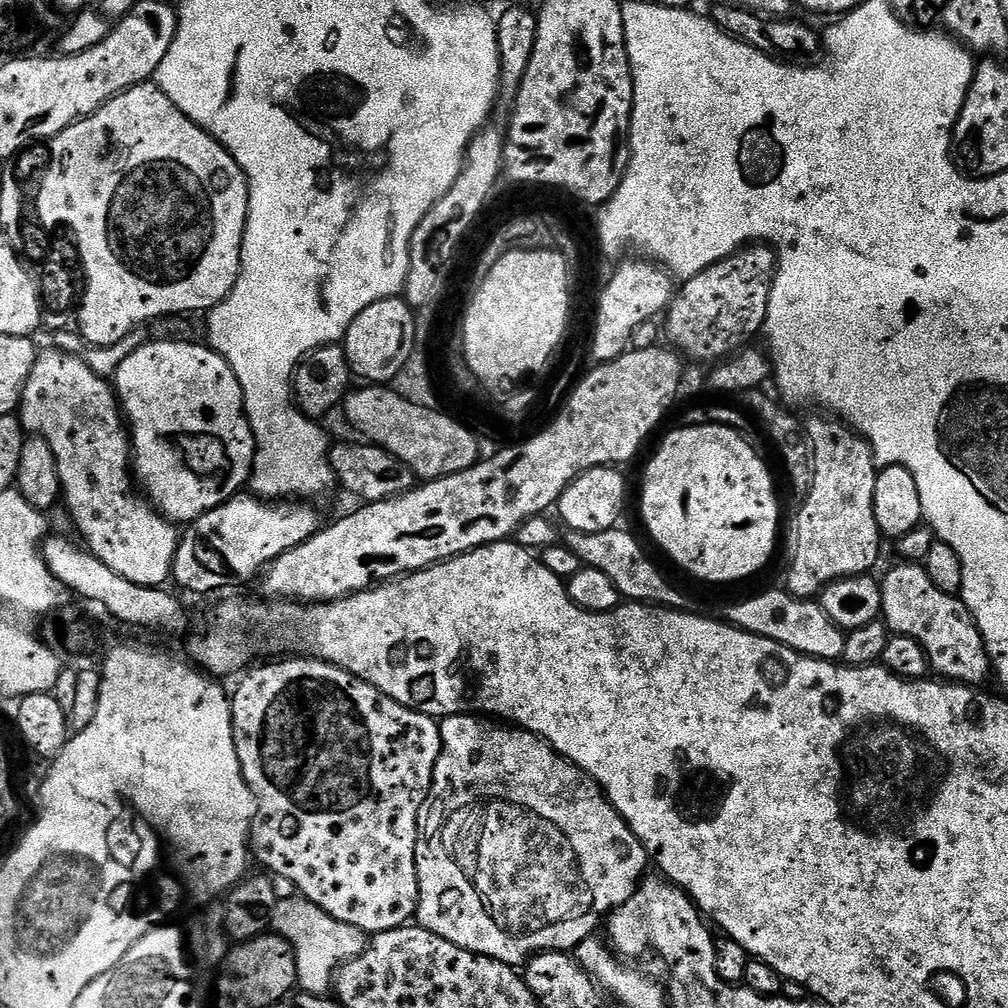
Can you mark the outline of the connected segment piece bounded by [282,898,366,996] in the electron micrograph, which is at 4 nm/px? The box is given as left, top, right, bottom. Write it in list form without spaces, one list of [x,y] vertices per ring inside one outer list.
[[[303,898],[295,899],[288,904],[288,912],[292,917],[288,920],[288,929],[283,929],[282,935],[292,945],[292,951],[298,954],[299,987],[311,996],[322,996],[333,987],[334,977],[340,971],[341,964],[353,960],[355,956],[362,955],[366,947],[366,933],[354,926],[346,926],[346,922],[338,922],[330,918],[317,904],[311,904]]]

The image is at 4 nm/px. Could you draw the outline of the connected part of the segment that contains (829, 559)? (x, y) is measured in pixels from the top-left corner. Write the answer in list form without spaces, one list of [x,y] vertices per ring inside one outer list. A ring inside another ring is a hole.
[[[832,418],[807,421],[812,484],[796,516],[796,549],[788,568],[787,591],[799,600],[819,597],[827,584],[847,576],[863,576],[880,560],[880,527],[874,518],[874,486],[878,465],[868,441]]]

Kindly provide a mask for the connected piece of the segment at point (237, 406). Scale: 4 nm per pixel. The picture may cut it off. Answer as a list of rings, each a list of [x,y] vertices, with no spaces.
[[[153,339],[151,342],[142,346],[141,349],[136,350],[134,354],[131,354],[118,366],[114,377],[114,387],[116,398],[120,401],[122,415],[130,425],[130,439],[132,441],[132,458],[130,464],[134,469],[135,479],[138,481],[143,495],[147,497],[152,507],[161,516],[166,516],[173,522],[181,522],[180,520],[194,522],[202,514],[206,514],[215,508],[221,508],[225,502],[232,499],[233,496],[237,495],[243,489],[240,488],[243,484],[245,487],[249,483],[252,475],[252,460],[256,456],[256,439],[252,433],[250,422],[244,413],[242,386],[238,382],[234,370],[230,370],[228,363],[220,357],[218,352],[212,351],[207,343],[187,344],[184,340]]]

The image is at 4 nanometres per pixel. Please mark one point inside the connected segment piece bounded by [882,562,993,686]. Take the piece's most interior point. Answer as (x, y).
(912, 606)

